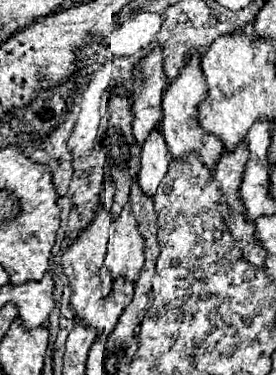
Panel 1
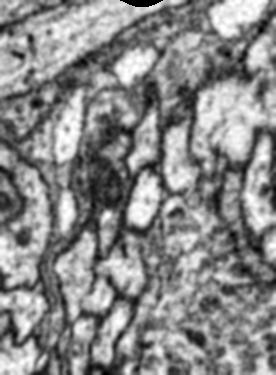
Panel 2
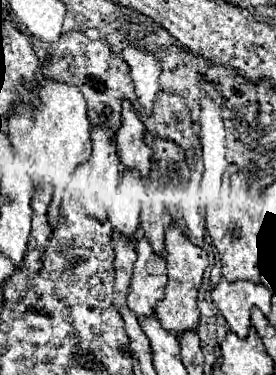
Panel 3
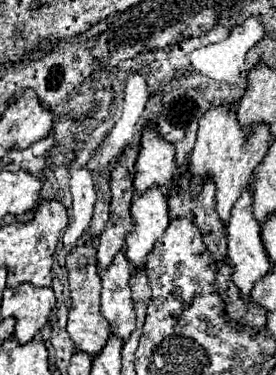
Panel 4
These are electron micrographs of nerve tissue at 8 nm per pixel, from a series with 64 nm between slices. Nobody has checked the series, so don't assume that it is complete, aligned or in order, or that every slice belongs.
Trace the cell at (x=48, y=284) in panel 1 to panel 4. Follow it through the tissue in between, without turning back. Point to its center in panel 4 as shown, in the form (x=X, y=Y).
(x=30, y=305)

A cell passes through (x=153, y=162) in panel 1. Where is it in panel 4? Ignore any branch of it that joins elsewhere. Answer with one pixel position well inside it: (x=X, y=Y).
(x=151, y=212)

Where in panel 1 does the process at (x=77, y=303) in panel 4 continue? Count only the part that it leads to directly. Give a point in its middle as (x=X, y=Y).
(x=82, y=264)

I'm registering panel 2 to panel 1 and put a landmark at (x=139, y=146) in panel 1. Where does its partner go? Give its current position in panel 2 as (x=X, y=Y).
(x=130, y=175)

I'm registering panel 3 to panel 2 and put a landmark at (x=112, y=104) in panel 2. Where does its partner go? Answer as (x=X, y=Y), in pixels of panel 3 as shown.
(x=167, y=97)

